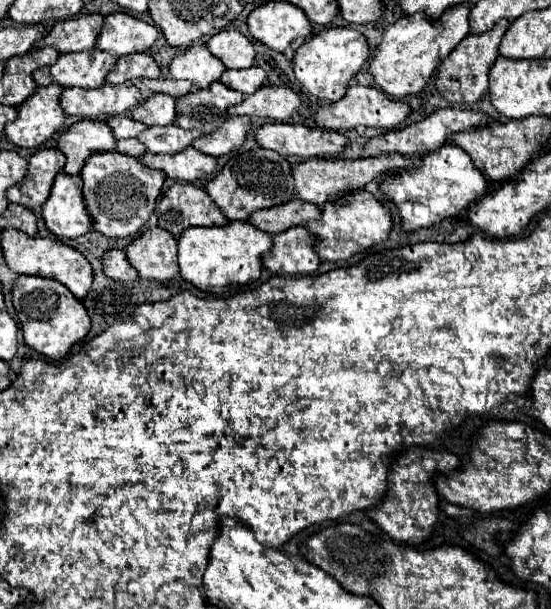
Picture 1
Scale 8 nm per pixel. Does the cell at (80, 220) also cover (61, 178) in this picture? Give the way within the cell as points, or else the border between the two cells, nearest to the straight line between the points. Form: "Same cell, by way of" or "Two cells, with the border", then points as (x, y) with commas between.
Same cell, by way of (72, 188)

